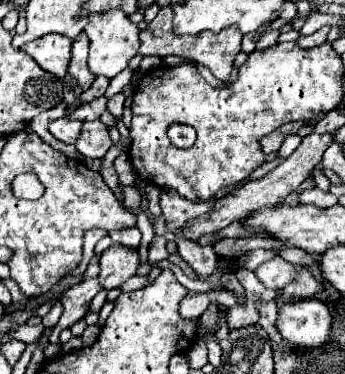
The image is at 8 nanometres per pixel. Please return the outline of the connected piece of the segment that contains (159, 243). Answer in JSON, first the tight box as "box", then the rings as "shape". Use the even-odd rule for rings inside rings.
{"box":[148,236,168,266],"shape":[[[156,236],[154,246],[150,246],[150,252],[148,252],[148,264],[158,266],[158,262],[162,262],[166,258],[168,258],[168,252],[164,250],[164,238]]]}

